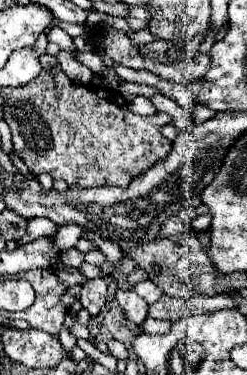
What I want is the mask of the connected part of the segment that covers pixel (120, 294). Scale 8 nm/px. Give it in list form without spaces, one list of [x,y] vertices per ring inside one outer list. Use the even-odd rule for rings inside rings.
[[[117,287],[115,299],[117,299],[117,303],[121,305],[121,309],[127,313],[129,321],[133,321],[133,323],[137,323],[137,325],[143,323],[143,319],[147,317],[147,303],[145,303],[143,297],[139,297],[133,289],[127,289],[127,291],[125,291],[125,289]]]

